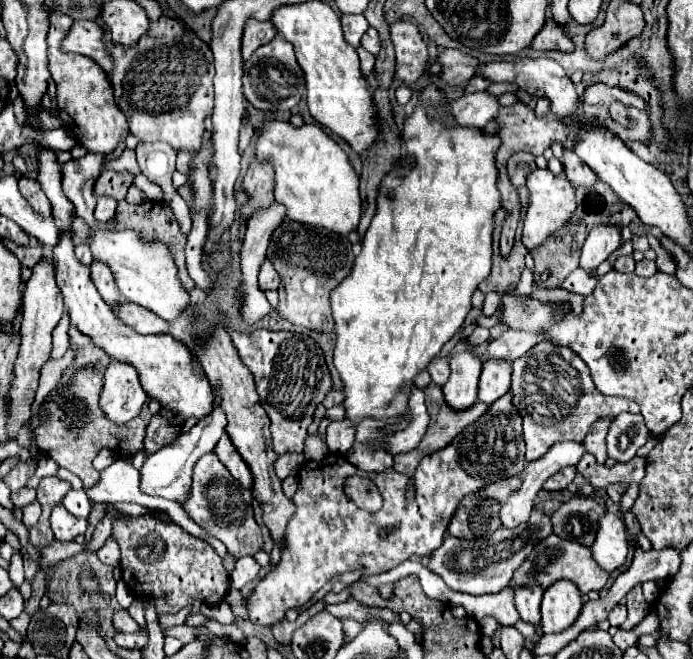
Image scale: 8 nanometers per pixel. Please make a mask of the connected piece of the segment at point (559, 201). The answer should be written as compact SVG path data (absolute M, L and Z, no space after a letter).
M539 168L533 170L527 176L527 188L529 188L529 208L523 224L523 244L529 250L533 250L571 222L577 208L577 200L573 184L569 184L565 176L553 174L549 170L539 170Z

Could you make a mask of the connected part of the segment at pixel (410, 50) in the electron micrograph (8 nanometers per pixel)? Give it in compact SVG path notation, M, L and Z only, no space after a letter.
M397 20L389 26L391 42L395 46L395 80L401 84L415 84L427 68L427 44L421 38L417 24L409 20Z

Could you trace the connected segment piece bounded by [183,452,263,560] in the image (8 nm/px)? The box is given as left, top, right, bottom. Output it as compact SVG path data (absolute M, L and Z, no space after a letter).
M213 452L197 460L193 470L193 492L189 496L189 504L185 504L183 508L201 528L219 538L227 546L229 554L237 560L243 556L253 556L263 548L261 530L253 518L251 502L251 492L245 492L245 488L241 488L241 484L237 484L237 480L229 476L229 470L221 464L221 460L217 460Z

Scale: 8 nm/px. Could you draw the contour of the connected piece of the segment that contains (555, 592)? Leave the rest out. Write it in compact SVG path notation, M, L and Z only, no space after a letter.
M557 580L551 584L541 602L541 630L543 634L561 632L571 626L581 612L581 592L571 580Z

